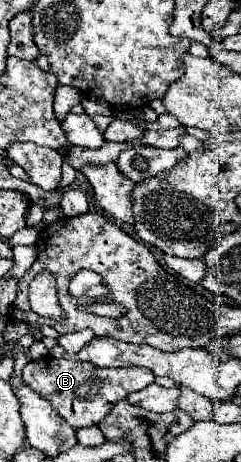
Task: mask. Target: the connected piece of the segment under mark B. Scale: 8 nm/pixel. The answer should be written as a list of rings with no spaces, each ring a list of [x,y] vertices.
[[[45,355],[37,361],[29,361],[23,367],[23,381],[31,385],[37,393],[51,401],[55,411],[75,429],[97,425],[111,407],[125,399],[129,393],[141,391],[143,387],[155,381],[153,371],[145,367],[127,367],[127,369],[99,369],[93,363],[55,359]]]

